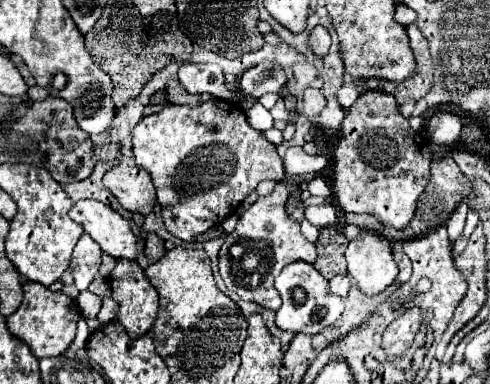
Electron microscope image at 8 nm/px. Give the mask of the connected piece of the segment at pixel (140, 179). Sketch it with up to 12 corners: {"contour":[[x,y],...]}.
{"contour":[[132,157],[102,183],[126,211],[148,215],[156,203],[150,175]]}

